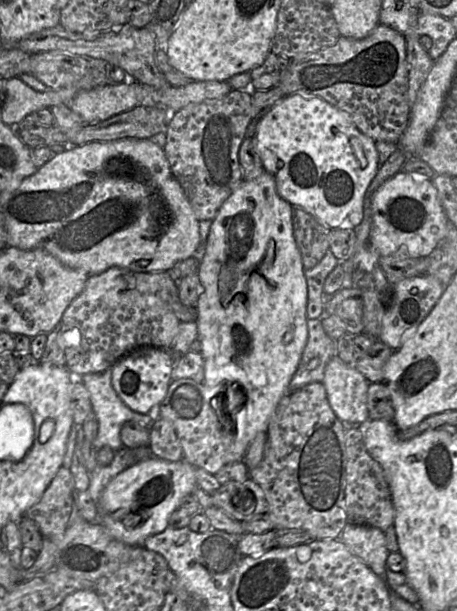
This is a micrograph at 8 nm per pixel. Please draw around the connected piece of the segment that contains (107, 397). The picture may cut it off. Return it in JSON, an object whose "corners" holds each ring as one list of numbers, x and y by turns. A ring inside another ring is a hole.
{"corners":[[112,368,84,374,82,383,90,393,93,411,98,420,96,451,109,446,116,452,124,447,120,430,127,421,135,421,148,428,153,425,154,422,148,414,133,411,118,396,112,385]]}

